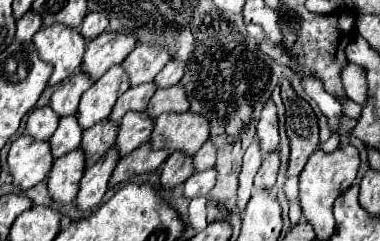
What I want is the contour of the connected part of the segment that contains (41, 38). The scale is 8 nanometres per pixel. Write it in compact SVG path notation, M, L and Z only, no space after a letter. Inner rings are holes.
M66 25L42 27L34 35L32 43L38 51L38 57L52 65L48 87L68 79L82 63L82 55L86 51L86 41L78 33L78 29L70 29Z

